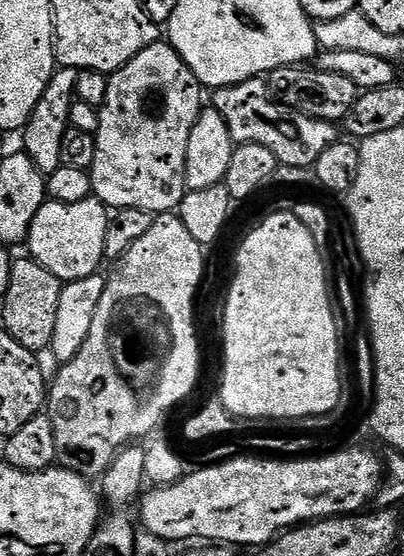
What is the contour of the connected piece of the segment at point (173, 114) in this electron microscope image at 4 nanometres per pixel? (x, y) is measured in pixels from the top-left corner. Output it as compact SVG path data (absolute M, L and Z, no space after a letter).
M170 43L151 44L124 68L110 73L103 109L99 112L99 128L94 129L97 158L93 158L91 190L94 199L103 201L108 209L136 208L156 214L167 214L178 209L184 194L189 191L185 178L189 134L205 107L205 89L193 70L177 54Z

